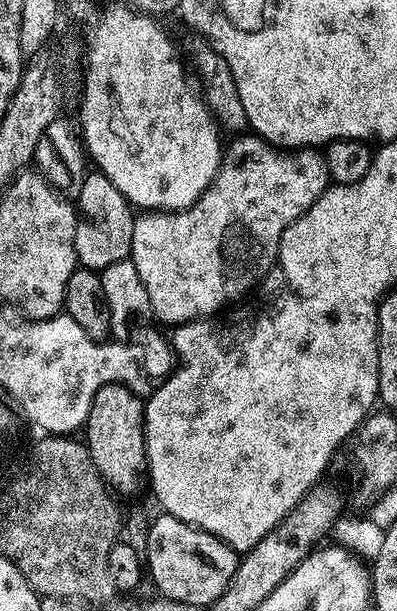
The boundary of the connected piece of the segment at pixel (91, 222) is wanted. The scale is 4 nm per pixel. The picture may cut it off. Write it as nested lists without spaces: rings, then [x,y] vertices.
[[[89,170],[82,181],[78,196],[78,218],[74,237],[77,264],[99,273],[106,265],[114,265],[114,261],[129,258],[132,253],[133,233],[134,211],[128,200],[122,197],[122,193],[118,193],[116,186],[101,171]]]

